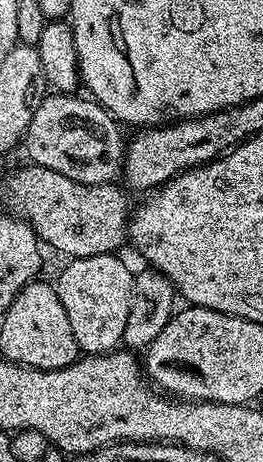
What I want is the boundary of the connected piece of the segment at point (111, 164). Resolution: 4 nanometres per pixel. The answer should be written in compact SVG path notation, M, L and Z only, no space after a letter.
M50 93L40 101L36 113L32 113L32 121L28 121L28 129L24 136L24 148L30 154L29 162L35 167L56 169L56 173L64 173L64 177L72 177L72 181L80 181L84 185L100 185L113 183L119 178L124 158L123 128L114 116L95 103L93 98L81 99L78 93Z

